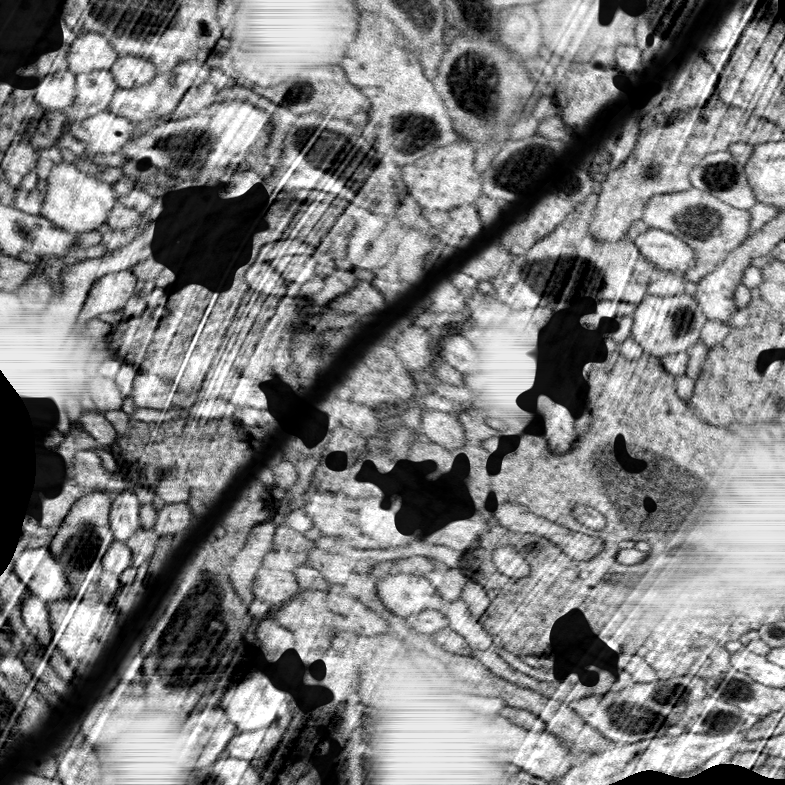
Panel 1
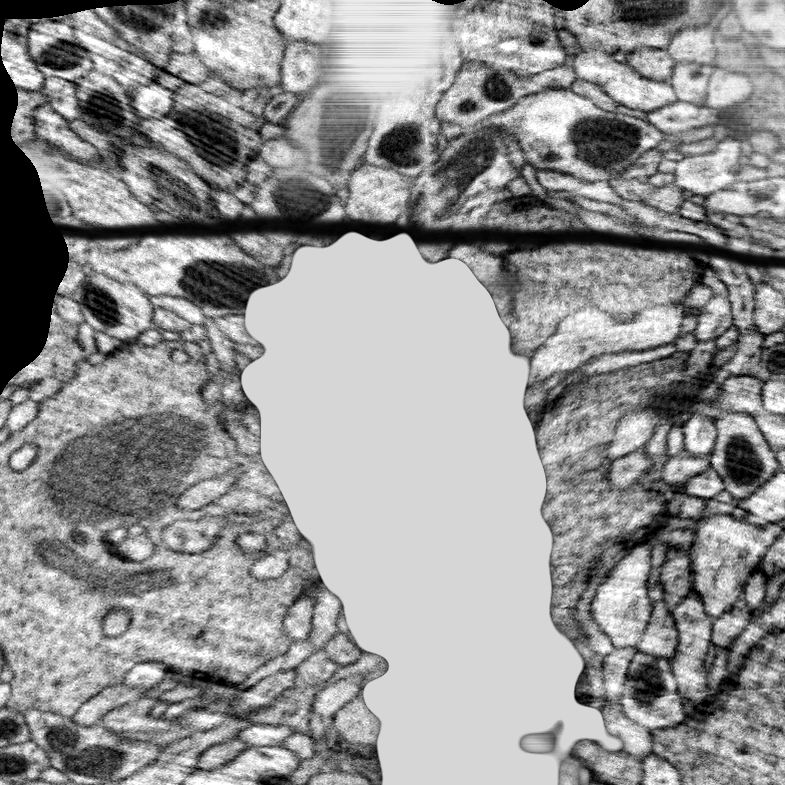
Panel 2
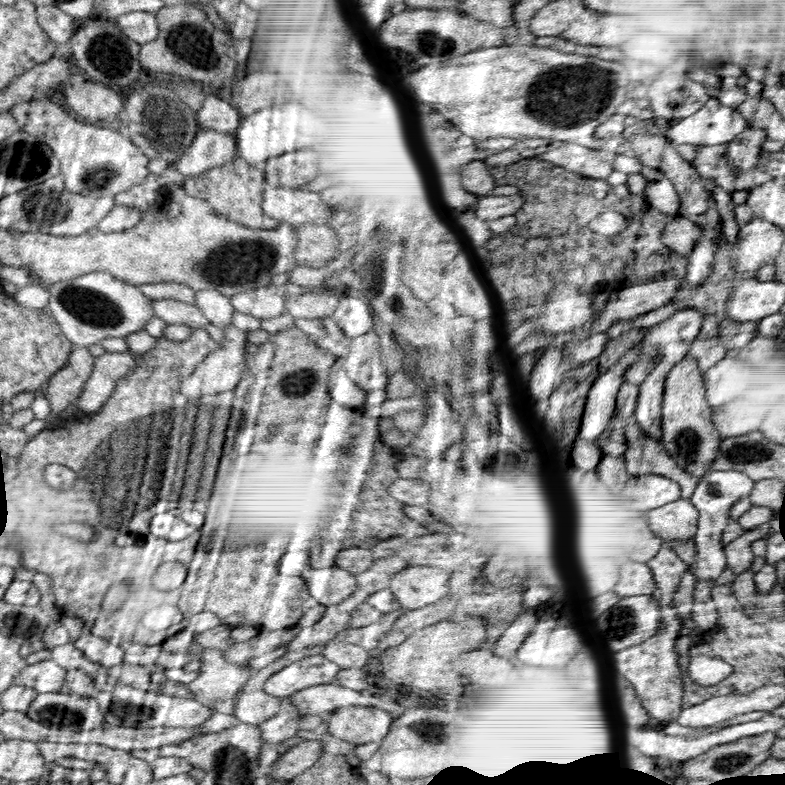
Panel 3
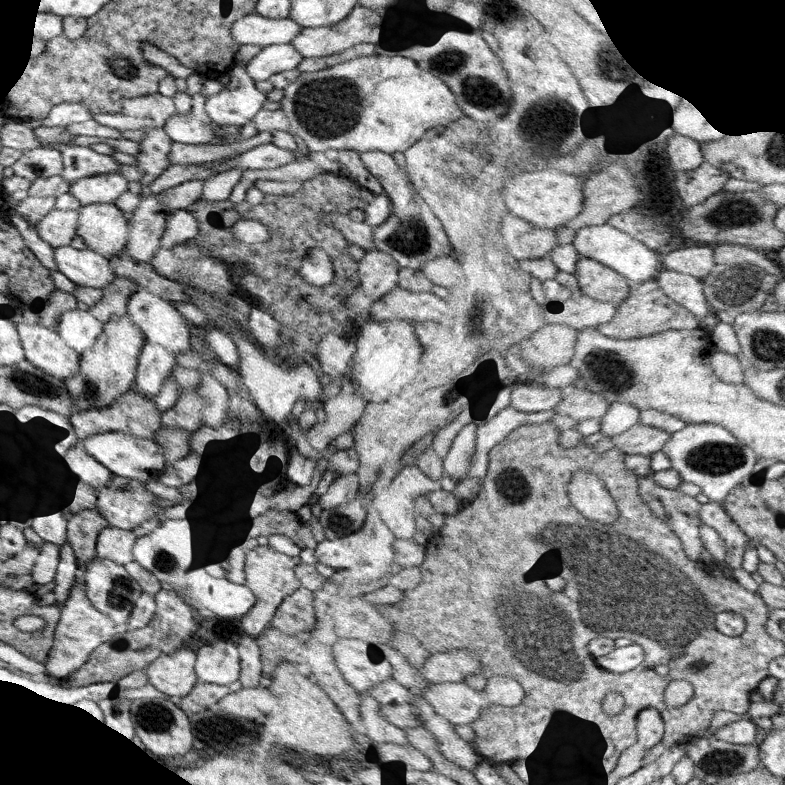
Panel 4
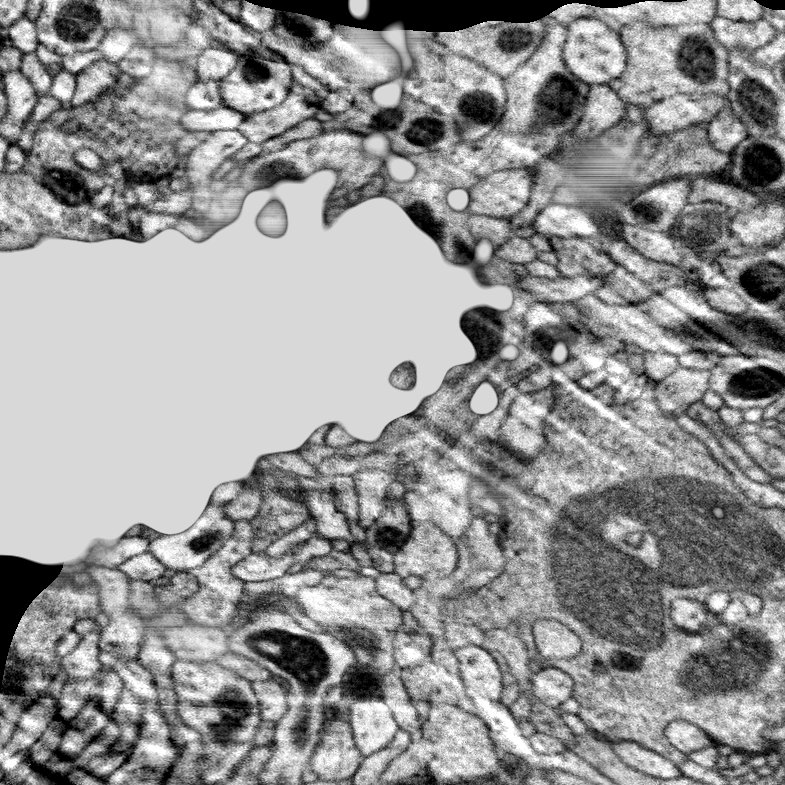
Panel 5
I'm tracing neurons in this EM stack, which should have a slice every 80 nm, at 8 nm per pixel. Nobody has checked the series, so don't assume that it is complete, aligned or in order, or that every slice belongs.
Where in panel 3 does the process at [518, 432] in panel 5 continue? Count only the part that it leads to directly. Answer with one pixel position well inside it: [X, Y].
[325, 332]

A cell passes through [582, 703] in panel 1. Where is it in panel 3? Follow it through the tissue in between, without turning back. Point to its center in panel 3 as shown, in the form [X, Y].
[123, 706]

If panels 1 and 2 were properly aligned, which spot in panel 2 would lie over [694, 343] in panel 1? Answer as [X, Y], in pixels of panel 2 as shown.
[89, 322]

